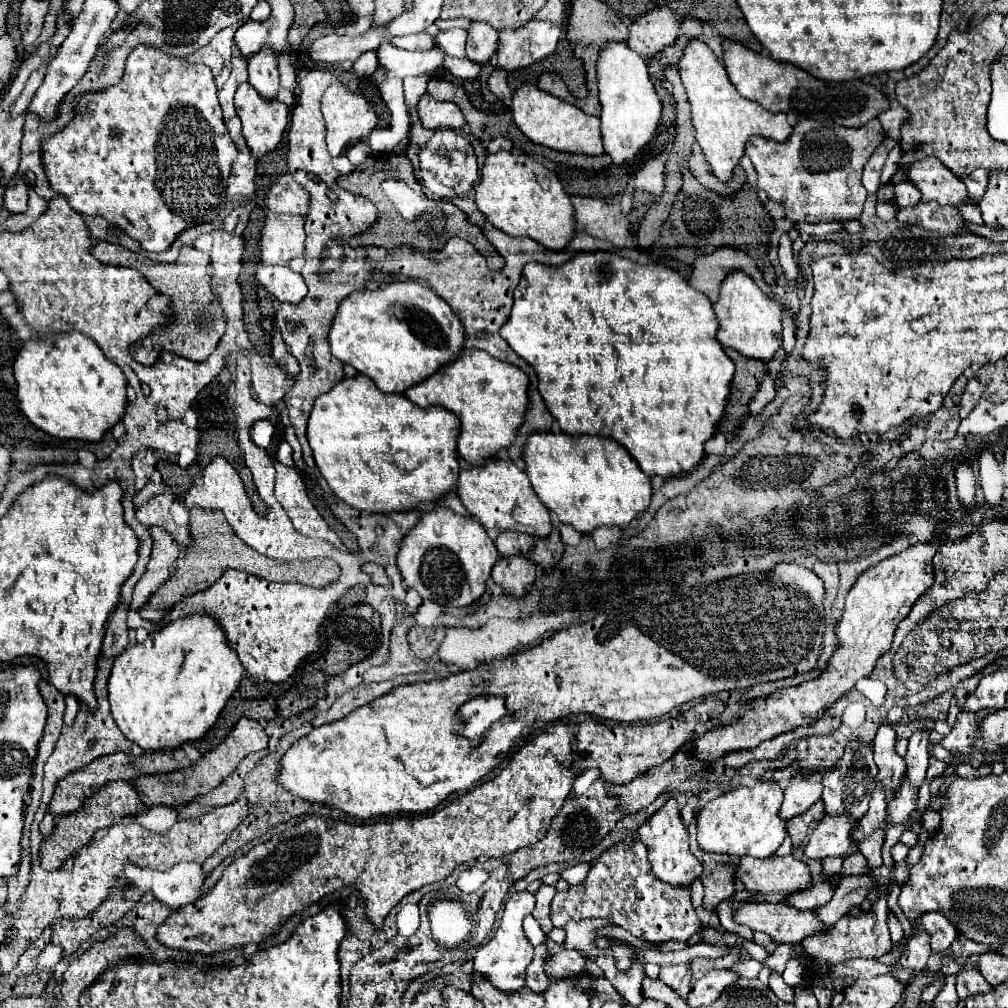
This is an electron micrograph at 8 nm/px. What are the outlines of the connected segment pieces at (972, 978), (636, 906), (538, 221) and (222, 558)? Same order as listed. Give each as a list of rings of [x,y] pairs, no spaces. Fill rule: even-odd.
[[[966,962],[962,966],[962,970],[956,974],[956,990],[960,998],[966,998],[970,994],[982,994],[982,992],[990,992],[992,986],[984,980],[984,976],[980,974],[980,970],[976,970],[974,964]]]
[[[636,838],[632,842],[618,842],[608,848],[588,872],[588,878],[572,886],[566,894],[558,892],[552,900],[552,922],[562,928],[570,920],[582,918],[610,918],[616,926],[628,930],[632,936],[650,942],[686,942],[700,930],[700,918],[692,906],[690,886],[668,886],[652,874],[648,862],[648,848]]]
[[[500,150],[496,154],[488,154],[486,162],[480,172],[480,182],[474,188],[474,200],[478,210],[486,216],[486,220],[496,226],[498,230],[510,234],[510,236],[528,236],[536,242],[540,242],[548,250],[560,250],[568,246],[568,240],[574,234],[574,208],[570,204],[568,194],[564,192],[560,180],[554,172],[544,168],[540,162],[536,162],[528,154],[512,154],[506,150]]]
[[[198,506],[190,508],[190,536],[192,544],[186,548],[184,556],[176,560],[176,572],[152,594],[150,602],[140,608],[140,616],[150,622],[160,622],[164,612],[172,608],[176,602],[180,602],[184,596],[190,596],[194,592],[206,590],[212,586],[226,568],[244,570],[248,574],[254,574],[258,578],[264,578],[268,582],[302,582],[308,586],[324,586],[338,578],[340,566],[334,560],[320,558],[320,560],[292,560],[292,562],[280,562],[272,560],[264,554],[258,554],[250,546],[246,546],[230,528],[224,514],[220,510],[202,510]]]

